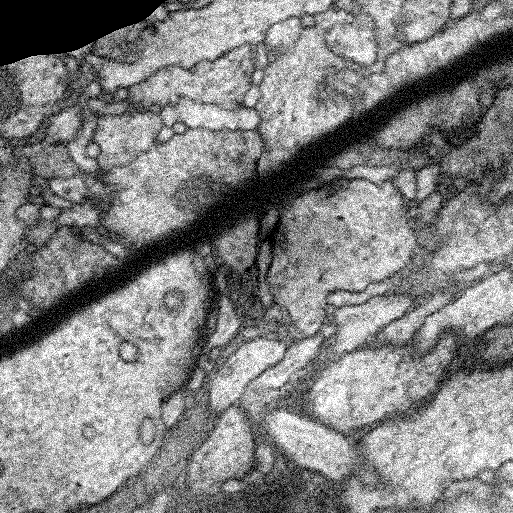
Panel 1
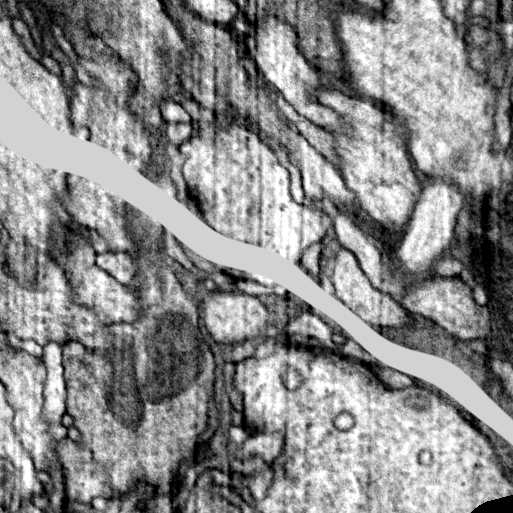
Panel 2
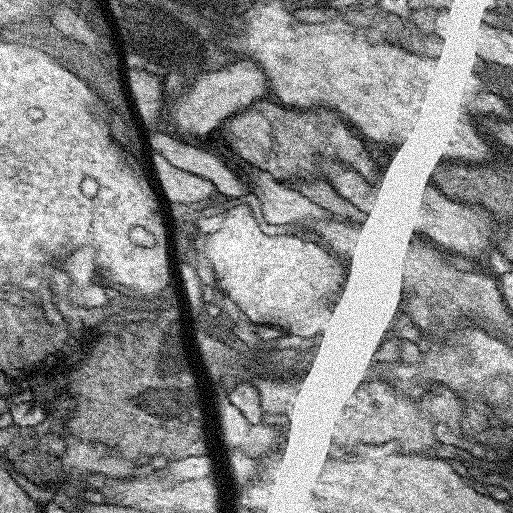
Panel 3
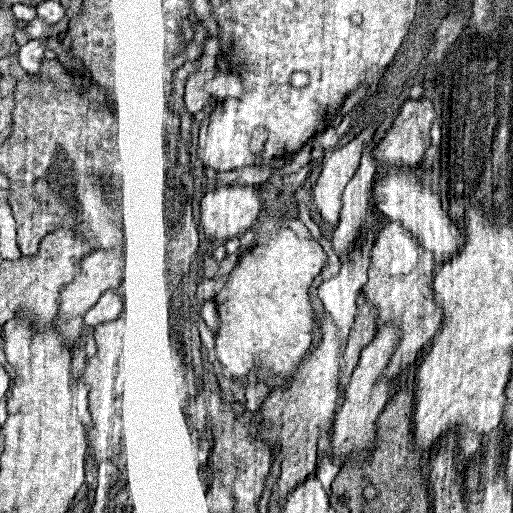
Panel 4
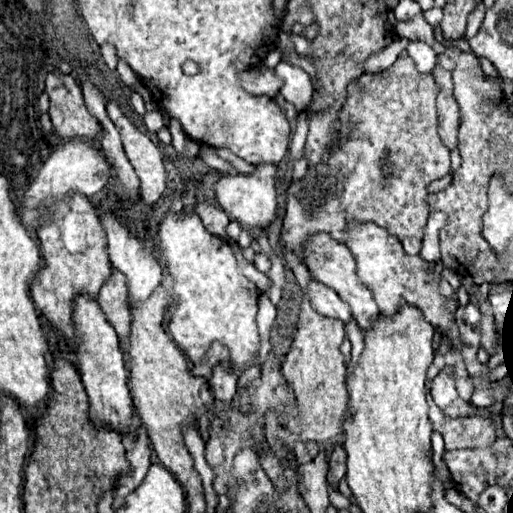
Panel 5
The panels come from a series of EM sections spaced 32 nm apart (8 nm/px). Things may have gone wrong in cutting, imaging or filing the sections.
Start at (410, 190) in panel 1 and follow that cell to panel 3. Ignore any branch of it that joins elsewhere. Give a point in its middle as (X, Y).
(388, 353)

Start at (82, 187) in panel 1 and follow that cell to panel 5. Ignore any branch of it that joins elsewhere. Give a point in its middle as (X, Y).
(424, 59)

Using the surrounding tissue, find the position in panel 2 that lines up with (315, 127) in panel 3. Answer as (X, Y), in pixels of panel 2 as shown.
(391, 140)

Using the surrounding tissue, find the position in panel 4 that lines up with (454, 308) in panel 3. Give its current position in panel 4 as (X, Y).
(283, 440)

